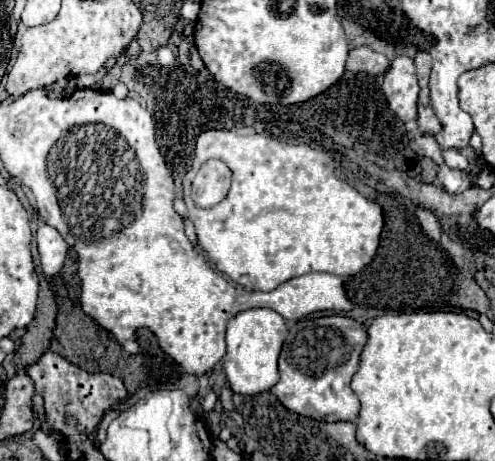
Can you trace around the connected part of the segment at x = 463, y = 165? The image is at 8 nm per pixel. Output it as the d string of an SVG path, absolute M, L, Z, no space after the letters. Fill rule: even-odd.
M449 149L449 151L445 151L445 153L443 153L443 159L445 159L445 163L447 163L451 169L459 169L459 171L471 173L471 167L469 167L467 159L463 157L463 153Z

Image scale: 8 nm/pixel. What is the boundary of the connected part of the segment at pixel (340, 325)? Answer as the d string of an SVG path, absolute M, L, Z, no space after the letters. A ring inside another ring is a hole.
M343 315L297 321L283 343L279 357L279 383L271 389L291 411L317 421L353 421L359 415L359 399L349 383L359 367L367 331Z

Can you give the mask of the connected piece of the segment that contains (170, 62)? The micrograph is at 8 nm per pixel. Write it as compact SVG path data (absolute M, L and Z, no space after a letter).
M161 47L157 51L157 61L161 67L175 67L177 65L177 59L175 59L175 53L173 53L173 47Z

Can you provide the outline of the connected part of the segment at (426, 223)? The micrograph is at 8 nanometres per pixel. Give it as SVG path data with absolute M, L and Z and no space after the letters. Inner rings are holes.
M415 207L415 213L417 213L417 217L423 221L423 231L425 231L431 239L437 241L437 237L441 235L441 227L439 227L439 223L437 223L437 217L435 217L431 211L425 211L423 207Z

